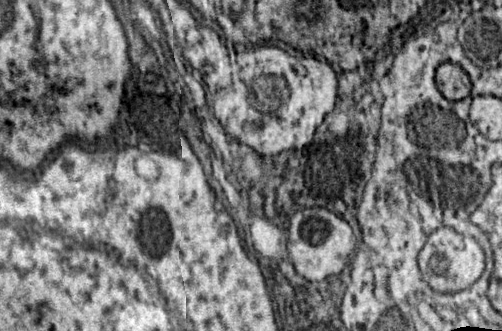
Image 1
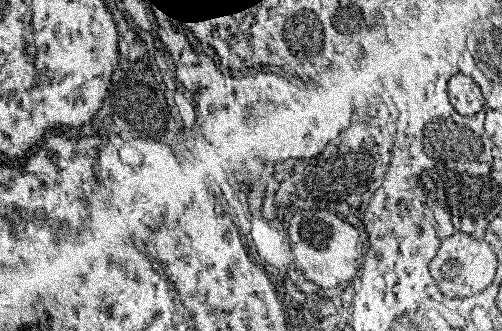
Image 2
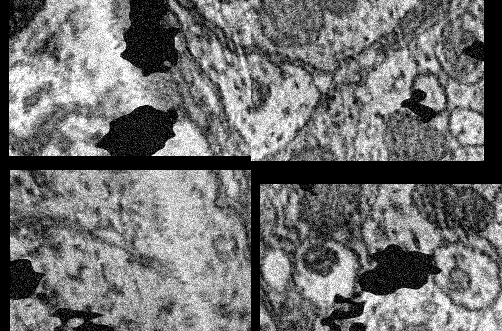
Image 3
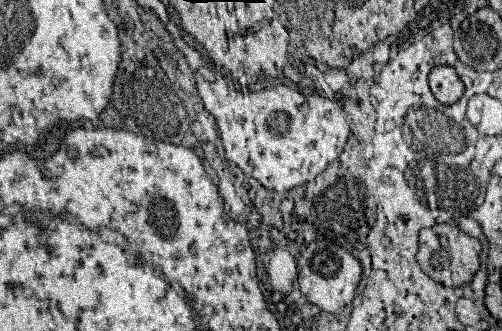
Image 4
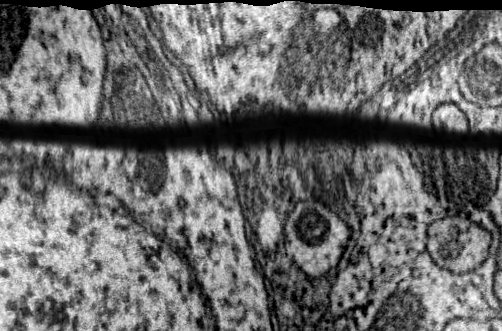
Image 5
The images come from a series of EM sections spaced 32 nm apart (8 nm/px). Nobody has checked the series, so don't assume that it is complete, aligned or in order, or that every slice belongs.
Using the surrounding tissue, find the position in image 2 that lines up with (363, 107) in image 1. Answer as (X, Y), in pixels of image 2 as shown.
(378, 122)

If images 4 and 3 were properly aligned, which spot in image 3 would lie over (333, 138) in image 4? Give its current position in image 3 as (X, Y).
(303, 105)

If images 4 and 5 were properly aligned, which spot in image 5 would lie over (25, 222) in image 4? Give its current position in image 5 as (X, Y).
(18, 188)

